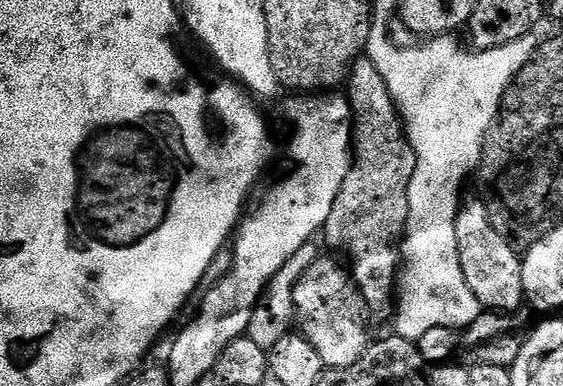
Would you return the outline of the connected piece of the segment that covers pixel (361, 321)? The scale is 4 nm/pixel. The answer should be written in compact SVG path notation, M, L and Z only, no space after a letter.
M327 254L319 259L300 276L293 290L293 306L295 307L294 327L299 335L313 345L313 350L321 354L324 369L353 366L367 353L367 319L369 313L367 303L363 301L359 287L351 279L350 271L343 268Z

